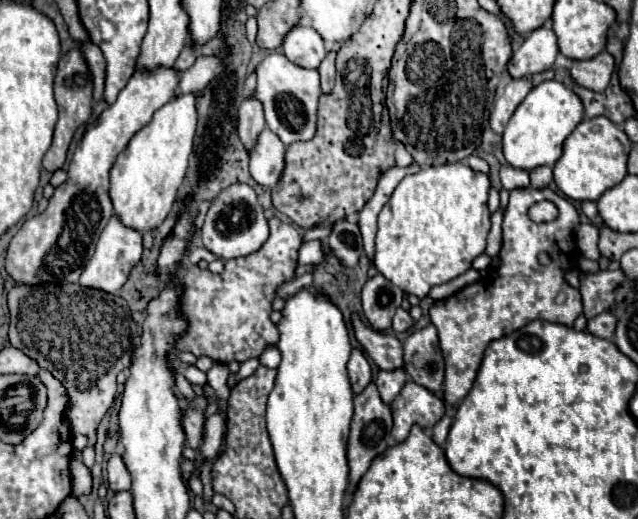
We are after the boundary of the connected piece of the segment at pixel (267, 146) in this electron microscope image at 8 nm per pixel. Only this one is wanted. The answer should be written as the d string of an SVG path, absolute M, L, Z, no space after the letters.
M268 127L258 135L250 151L250 175L256 183L274 187L282 173L286 145Z

